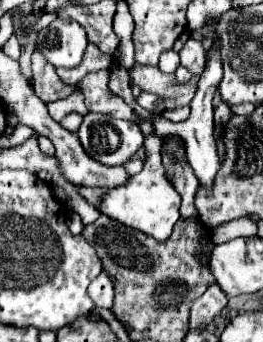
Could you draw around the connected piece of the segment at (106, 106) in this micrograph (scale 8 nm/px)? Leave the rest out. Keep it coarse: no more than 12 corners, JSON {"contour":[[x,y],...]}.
{"contour":[[108,71],[88,73],[82,89],[90,112],[140,123],[144,137],[154,133],[150,119],[140,119],[126,101],[114,95]]}

